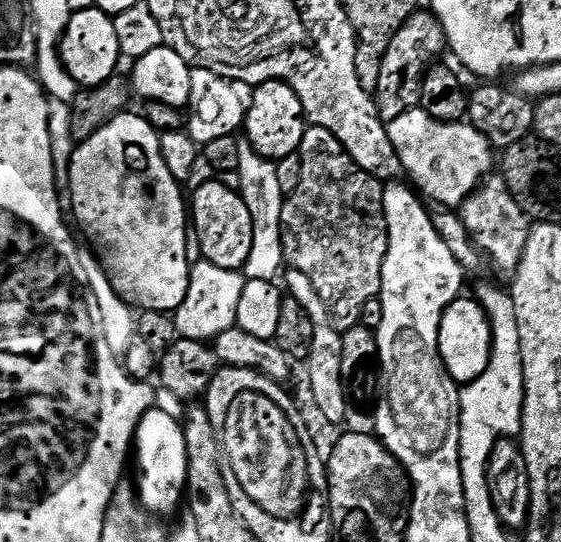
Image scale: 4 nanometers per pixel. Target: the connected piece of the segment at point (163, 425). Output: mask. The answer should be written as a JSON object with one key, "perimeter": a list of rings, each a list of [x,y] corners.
{"perimeter":[[[155,409],[145,411],[140,424],[136,426],[134,467],[135,463],[134,486],[141,505],[157,517],[172,515],[179,507],[181,510],[188,481],[186,437],[181,420],[170,417],[170,413],[162,413]]]}

